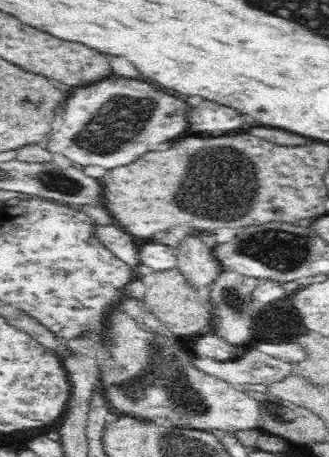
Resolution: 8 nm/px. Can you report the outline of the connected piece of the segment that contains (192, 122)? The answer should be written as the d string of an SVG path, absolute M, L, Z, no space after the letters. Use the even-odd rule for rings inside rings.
M206 100L190 112L189 126L192 132L206 132L212 136L220 136L240 130L244 126L244 116L238 114L234 108Z

